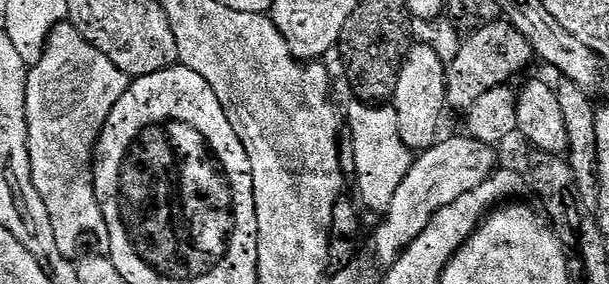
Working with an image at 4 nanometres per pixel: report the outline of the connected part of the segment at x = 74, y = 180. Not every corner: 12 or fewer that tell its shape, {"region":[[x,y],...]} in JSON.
{"region":[[67,20],[29,71],[32,183],[70,260],[105,234],[92,159],[129,75]]}

